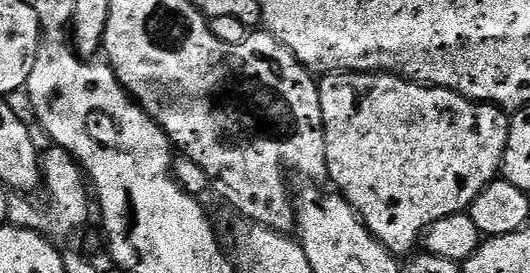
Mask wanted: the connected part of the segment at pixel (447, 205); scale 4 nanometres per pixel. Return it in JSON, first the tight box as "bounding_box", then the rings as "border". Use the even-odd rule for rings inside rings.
{"bounding_box":[319,73,510,255],"border":[[[329,73],[319,78],[322,119],[324,120],[324,138],[326,139],[327,180],[333,181],[341,197],[352,206],[364,225],[377,237],[393,255],[411,254],[416,244],[421,244],[431,225],[446,219],[455,213],[471,210],[474,199],[491,181],[497,180],[504,164],[504,152],[508,142],[510,117],[498,105],[485,105],[471,101],[449,89],[438,89],[431,85],[420,85],[417,81],[408,81],[405,77],[395,77],[393,73]]]}

